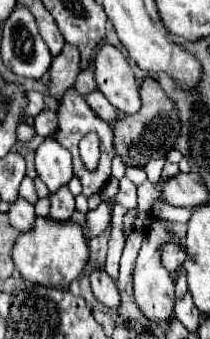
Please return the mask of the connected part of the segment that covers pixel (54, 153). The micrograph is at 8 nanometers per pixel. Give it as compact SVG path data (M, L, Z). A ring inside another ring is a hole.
M45 138L35 152L35 170L37 176L47 184L49 192L55 192L73 176L71 156L65 152L65 148L61 148L61 144L57 144L57 140Z

